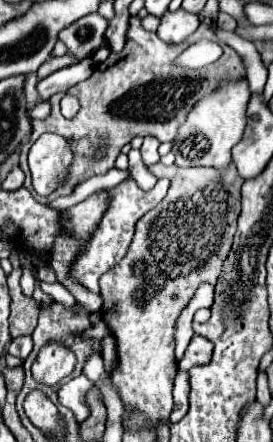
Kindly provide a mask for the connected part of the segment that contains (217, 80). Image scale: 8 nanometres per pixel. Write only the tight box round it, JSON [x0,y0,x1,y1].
[20,17,246,203]

